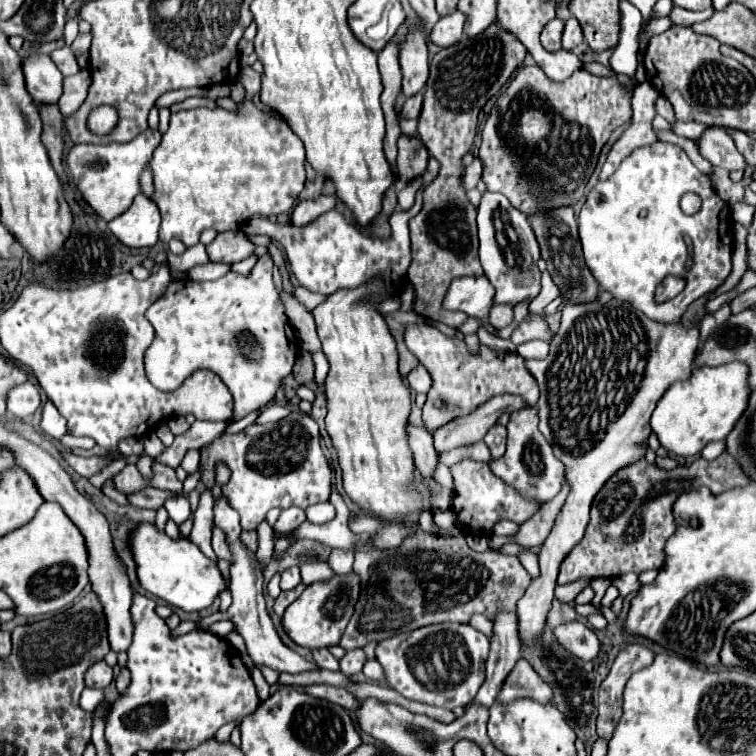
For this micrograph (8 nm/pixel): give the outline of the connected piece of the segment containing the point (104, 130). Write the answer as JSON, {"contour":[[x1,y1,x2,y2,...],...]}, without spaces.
{"contour":[[99,106,89,116,89,128,99,136,109,134,115,128,115,124,117,124,117,112,113,106]]}

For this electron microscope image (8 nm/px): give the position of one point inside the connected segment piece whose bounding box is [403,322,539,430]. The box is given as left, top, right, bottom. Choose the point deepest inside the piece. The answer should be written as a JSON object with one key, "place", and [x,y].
{"place":[461,382]}

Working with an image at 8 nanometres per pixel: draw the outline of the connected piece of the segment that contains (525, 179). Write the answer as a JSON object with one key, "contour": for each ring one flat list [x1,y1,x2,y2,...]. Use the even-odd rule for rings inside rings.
{"contour":[[537,66,515,70,505,92,497,98,495,108,483,128,479,158,483,162,483,182,489,192,501,192,509,202,527,216,557,206,573,206,585,194,585,186,595,172,601,148,611,132,631,120,631,92,617,86,615,78,599,78,587,70,577,70,565,82,549,80]]}

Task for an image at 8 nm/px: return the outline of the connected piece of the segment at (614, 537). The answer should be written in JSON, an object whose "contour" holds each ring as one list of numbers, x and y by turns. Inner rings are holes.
{"contour":[[723,452,711,462,697,458,689,466,679,466,675,470,661,470,655,464,647,464,645,458,629,464,623,472,615,472,595,496,585,536,561,562,557,584,569,584,583,576,617,578,627,572,639,574,645,570,659,570,665,560,665,542,675,532,673,502,681,492,709,486,713,494,721,494,729,488,747,484,751,484,751,480,743,476,743,468,739,468,739,462,729,452]]}

